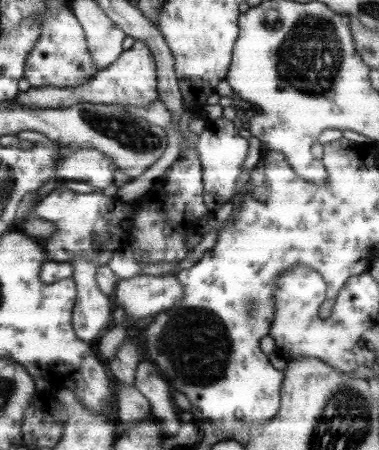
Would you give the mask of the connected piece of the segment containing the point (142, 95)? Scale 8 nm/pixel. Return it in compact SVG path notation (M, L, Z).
M135 40L129 50L124 50L120 57L108 67L95 73L88 83L74 88L34 87L16 96L16 104L38 109L66 108L72 103L100 103L104 105L124 104L133 106L151 106L159 98L158 64L154 52L142 40Z

